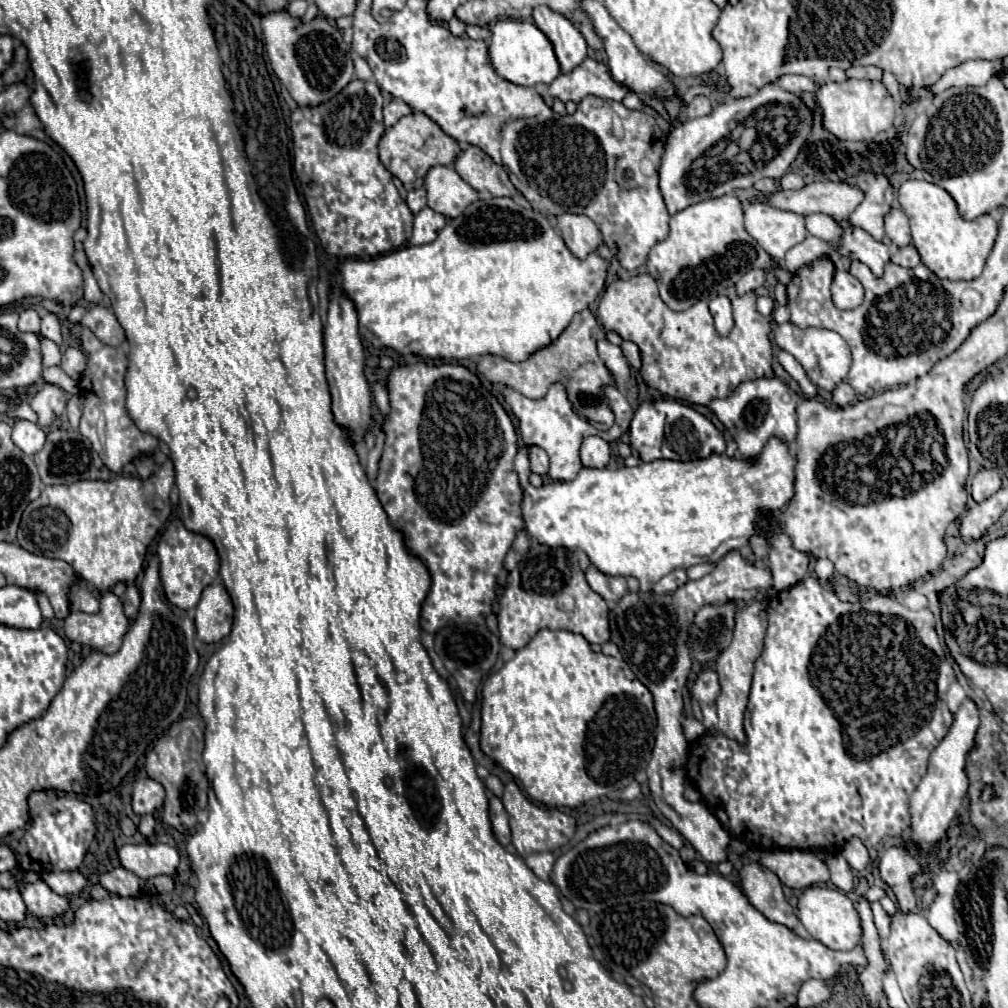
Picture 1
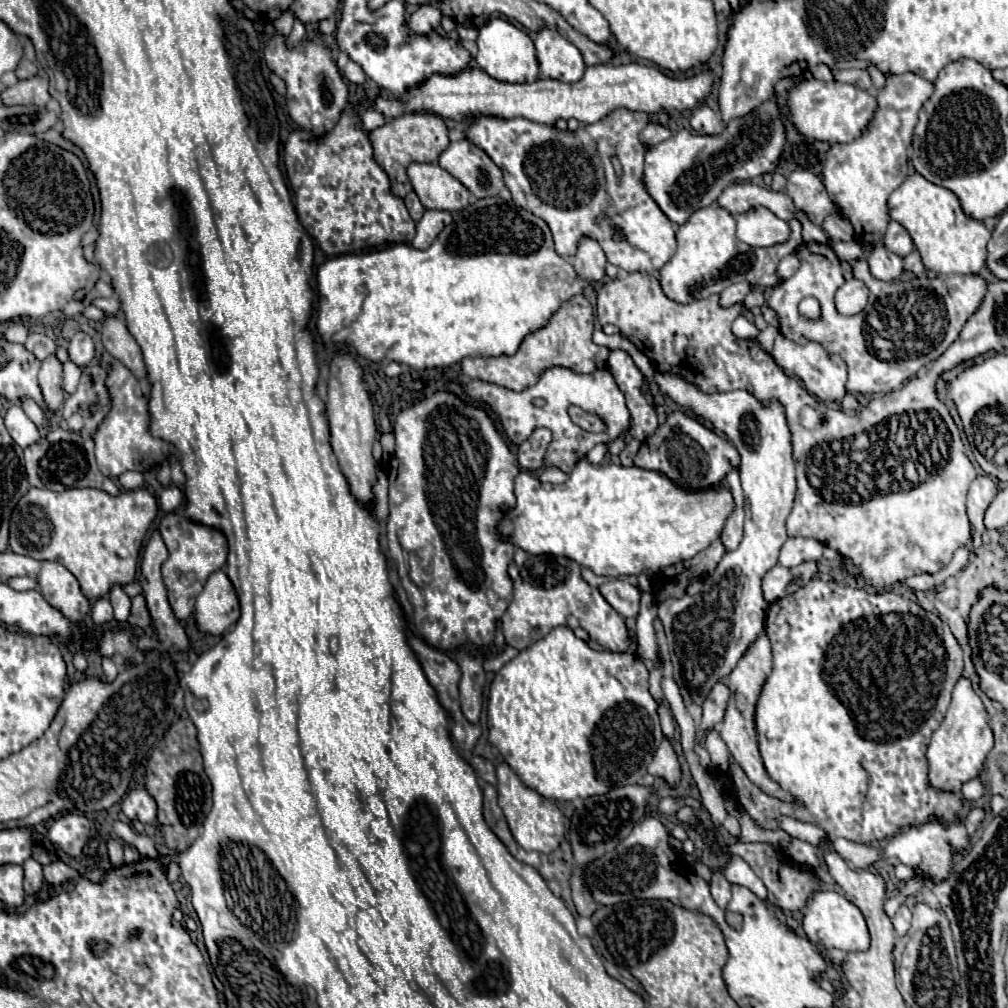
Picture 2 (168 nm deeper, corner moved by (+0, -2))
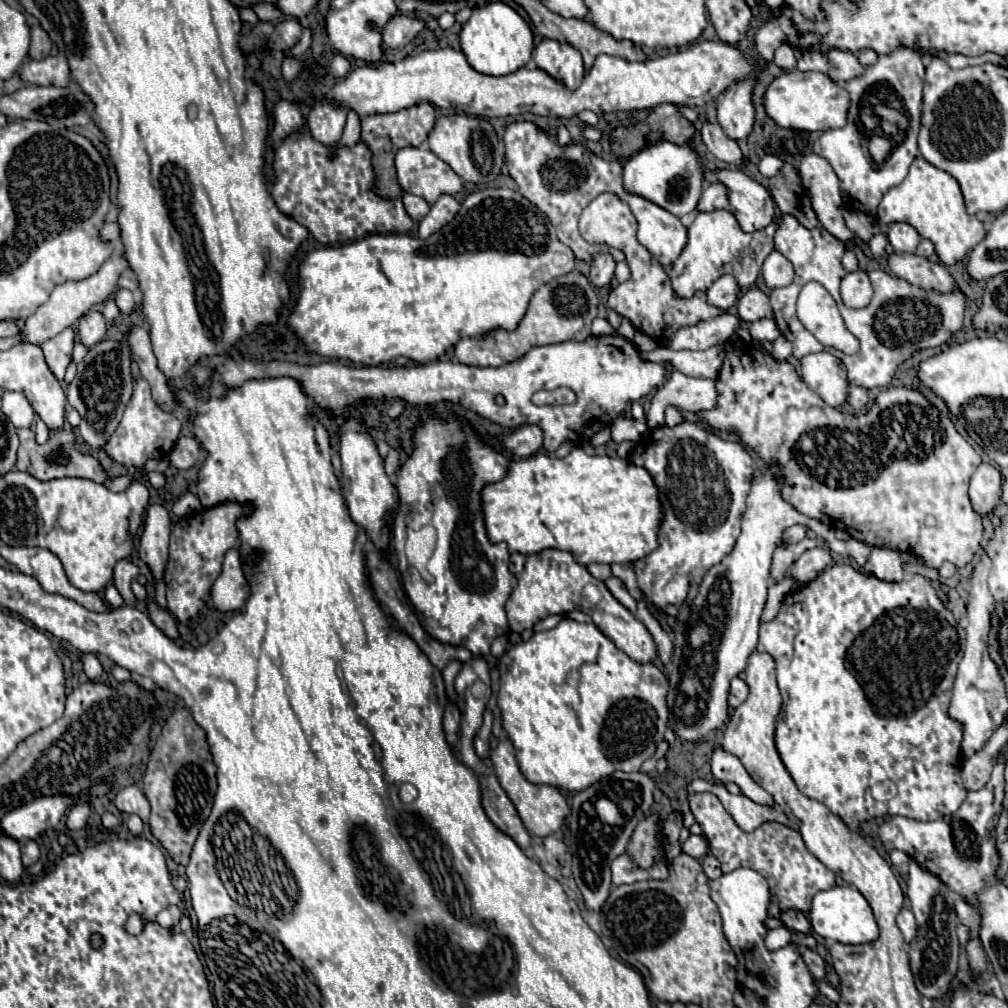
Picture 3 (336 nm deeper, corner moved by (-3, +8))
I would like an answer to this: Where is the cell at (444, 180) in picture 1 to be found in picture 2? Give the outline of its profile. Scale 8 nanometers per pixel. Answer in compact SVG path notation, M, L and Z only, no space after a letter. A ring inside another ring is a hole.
M412 163L408 177L426 209L460 211L470 203L470 191L436 163Z

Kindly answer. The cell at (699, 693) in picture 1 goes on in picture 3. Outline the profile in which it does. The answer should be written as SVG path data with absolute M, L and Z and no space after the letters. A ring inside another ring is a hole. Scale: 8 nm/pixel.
M735 677L731 681L731 691L729 691L729 707L737 707L741 705L749 695L749 687L741 677Z

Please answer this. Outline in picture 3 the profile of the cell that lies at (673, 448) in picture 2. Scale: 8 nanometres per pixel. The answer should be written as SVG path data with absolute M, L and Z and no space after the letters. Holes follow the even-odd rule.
M683 421L673 429L665 425L649 431L649 435L637 443L631 455L631 463L649 471L661 499L663 519L657 535L659 547L647 557L629 563L629 567L635 571L637 587L643 591L645 599L661 613L667 605L679 607L689 593L689 585L699 585L705 573L733 549L733 543L739 535L741 517L745 513L745 497L753 481L753 459L743 449L743 445L723 441L699 423Z

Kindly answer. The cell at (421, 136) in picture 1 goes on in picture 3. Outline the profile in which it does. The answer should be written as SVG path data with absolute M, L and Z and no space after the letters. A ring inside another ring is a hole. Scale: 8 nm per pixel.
M419 103L413 105L409 109L401 109L397 113L385 113L385 115L369 115L361 119L361 141L369 147L371 151L371 159L373 159L373 171L375 171L375 191L377 195L385 195L385 199L397 199L401 197L403 189L399 187L397 179L395 179L395 153L401 147L419 147L425 143L429 131L435 125L435 109L429 103ZM377 161L379 161L379 169L377 169Z

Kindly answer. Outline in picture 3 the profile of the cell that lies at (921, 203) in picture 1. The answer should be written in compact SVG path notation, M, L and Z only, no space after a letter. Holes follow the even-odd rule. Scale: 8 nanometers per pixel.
M915 157L903 183L891 187L883 195L877 209L877 219L885 225L891 225L895 221L905 221L913 225L921 237L933 241L935 251L945 265L961 261L985 237L983 223L977 217L967 215L965 211L959 183L949 173L933 167L923 157Z

